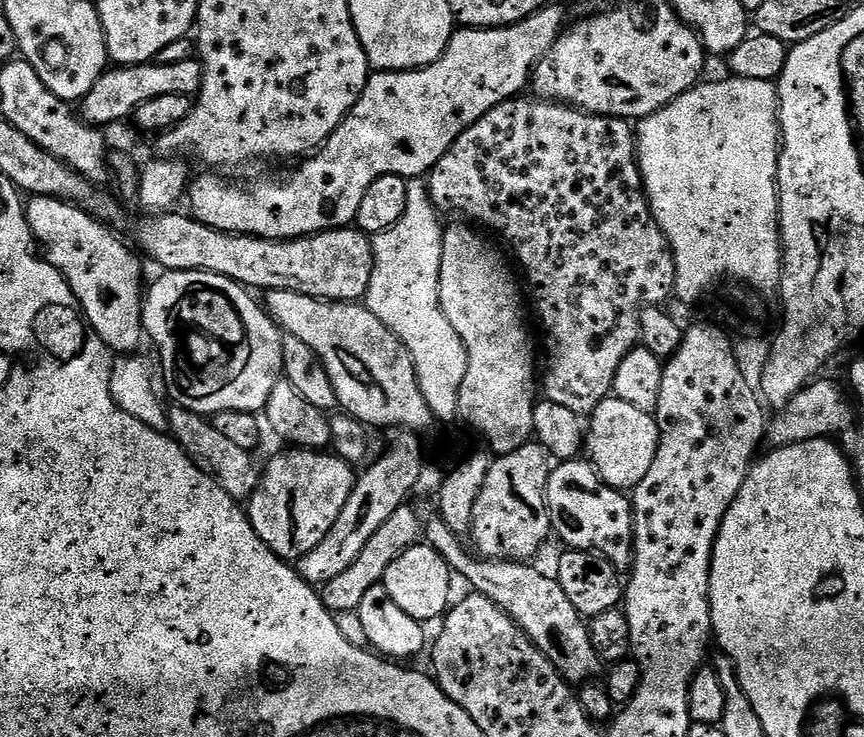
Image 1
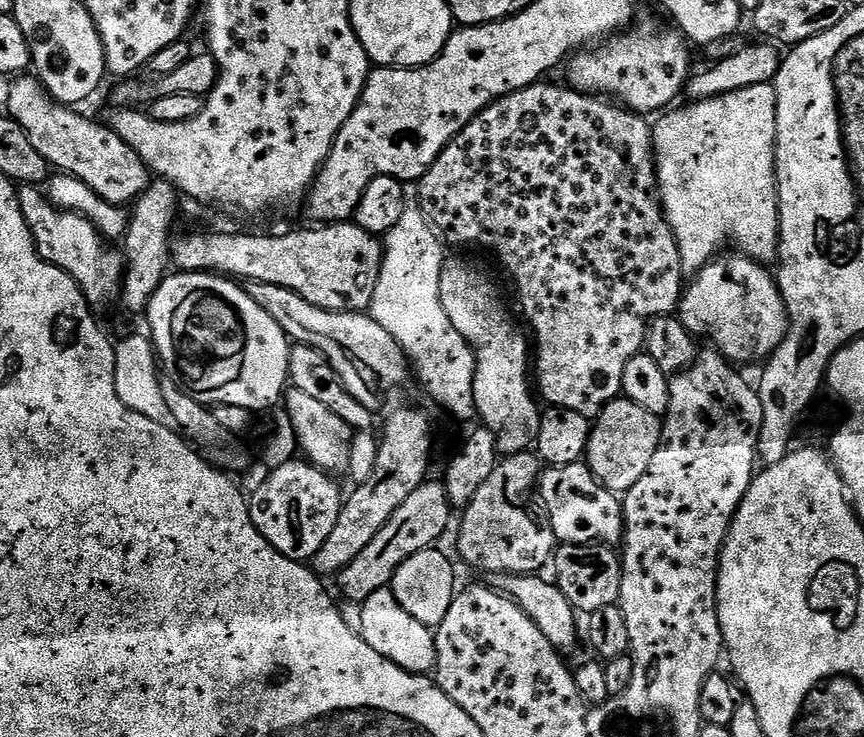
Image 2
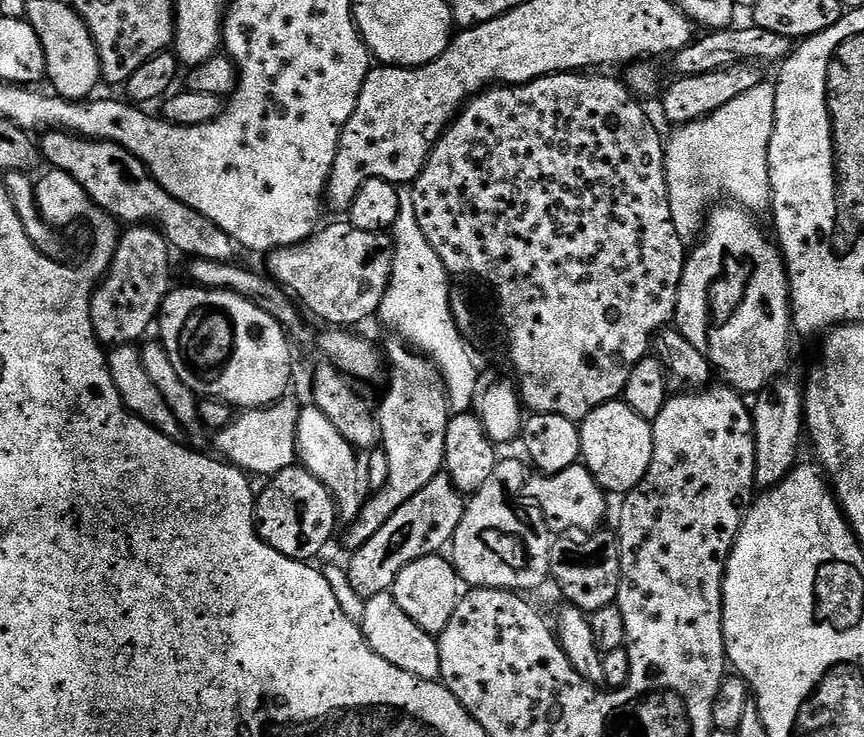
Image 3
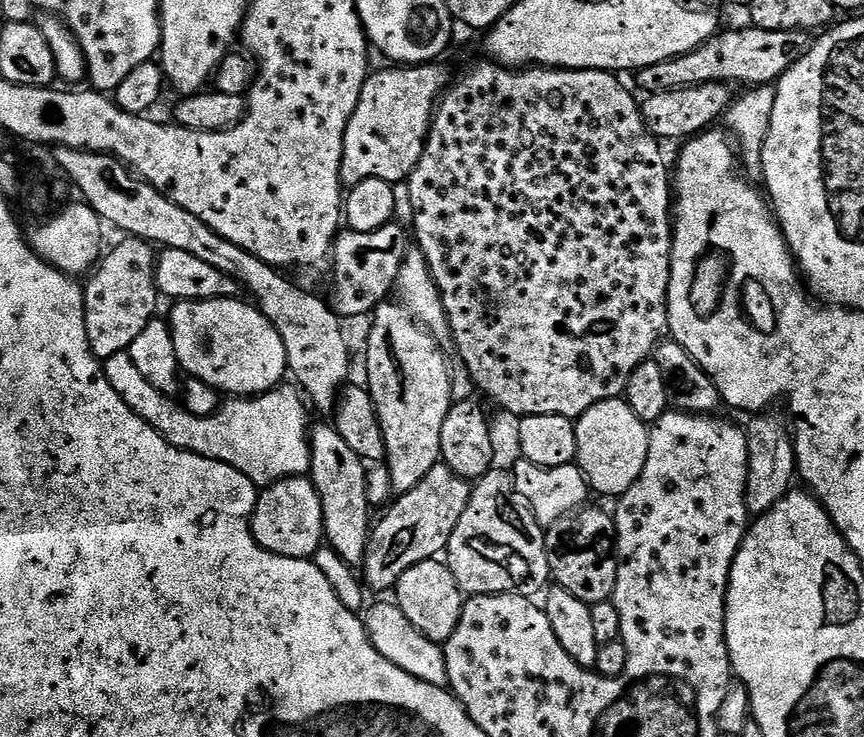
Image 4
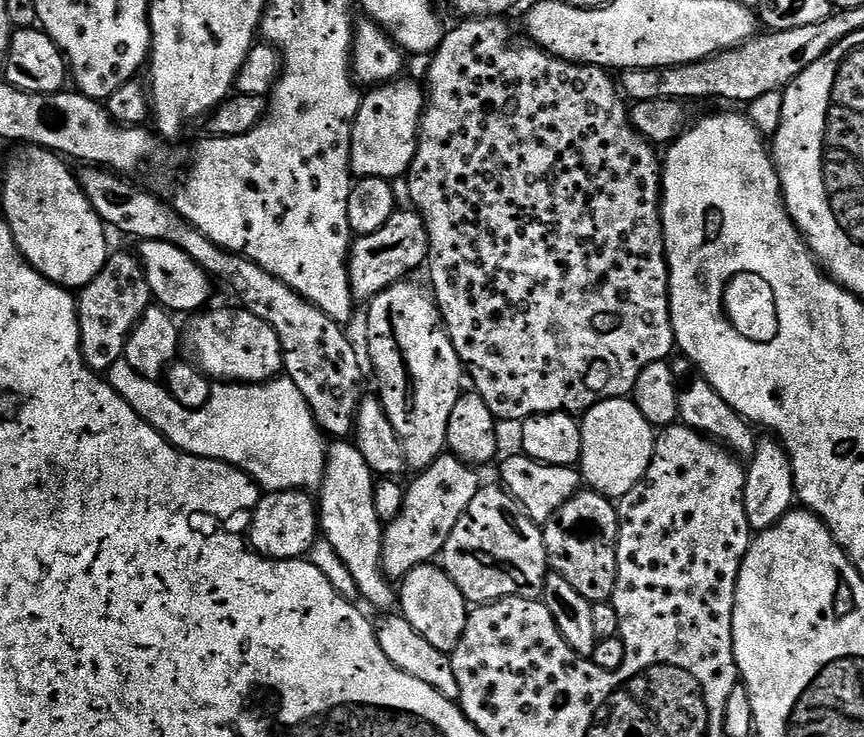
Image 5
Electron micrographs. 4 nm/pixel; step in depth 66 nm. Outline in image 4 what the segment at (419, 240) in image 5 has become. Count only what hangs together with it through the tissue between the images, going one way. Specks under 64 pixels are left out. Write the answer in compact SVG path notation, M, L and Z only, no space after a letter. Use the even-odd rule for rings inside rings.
M393 222L373 232L341 231L332 246L330 262L336 270L336 289L330 303L337 316L371 317L376 307L393 295L402 262L410 251L410 232L403 223Z

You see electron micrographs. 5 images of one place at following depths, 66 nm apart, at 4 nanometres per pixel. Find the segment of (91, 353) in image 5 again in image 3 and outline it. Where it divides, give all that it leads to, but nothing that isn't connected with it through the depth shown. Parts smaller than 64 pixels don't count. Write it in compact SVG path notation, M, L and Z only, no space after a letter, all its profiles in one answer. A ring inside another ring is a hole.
M132 226L118 242L113 264L92 293L91 324L101 345L113 348L135 343L160 314L162 302L173 287L168 269L170 245L156 226Z

